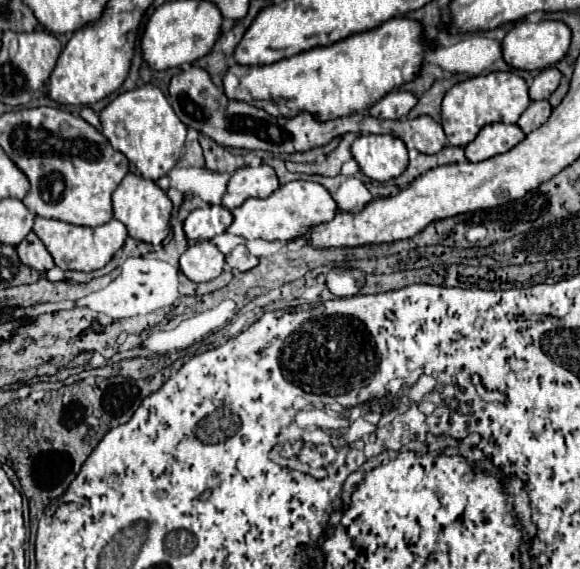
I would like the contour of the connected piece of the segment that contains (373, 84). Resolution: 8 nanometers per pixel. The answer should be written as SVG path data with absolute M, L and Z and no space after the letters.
M392 18L372 30L352 34L330 46L316 46L296 56L284 58L268 66L242 66L234 64L224 76L224 92L232 100L250 102L272 116L298 116L302 112L318 114L320 120L350 116L376 104L384 94L396 90L404 82L410 82L422 68L422 54L426 46L422 42L422 28L416 20Z

